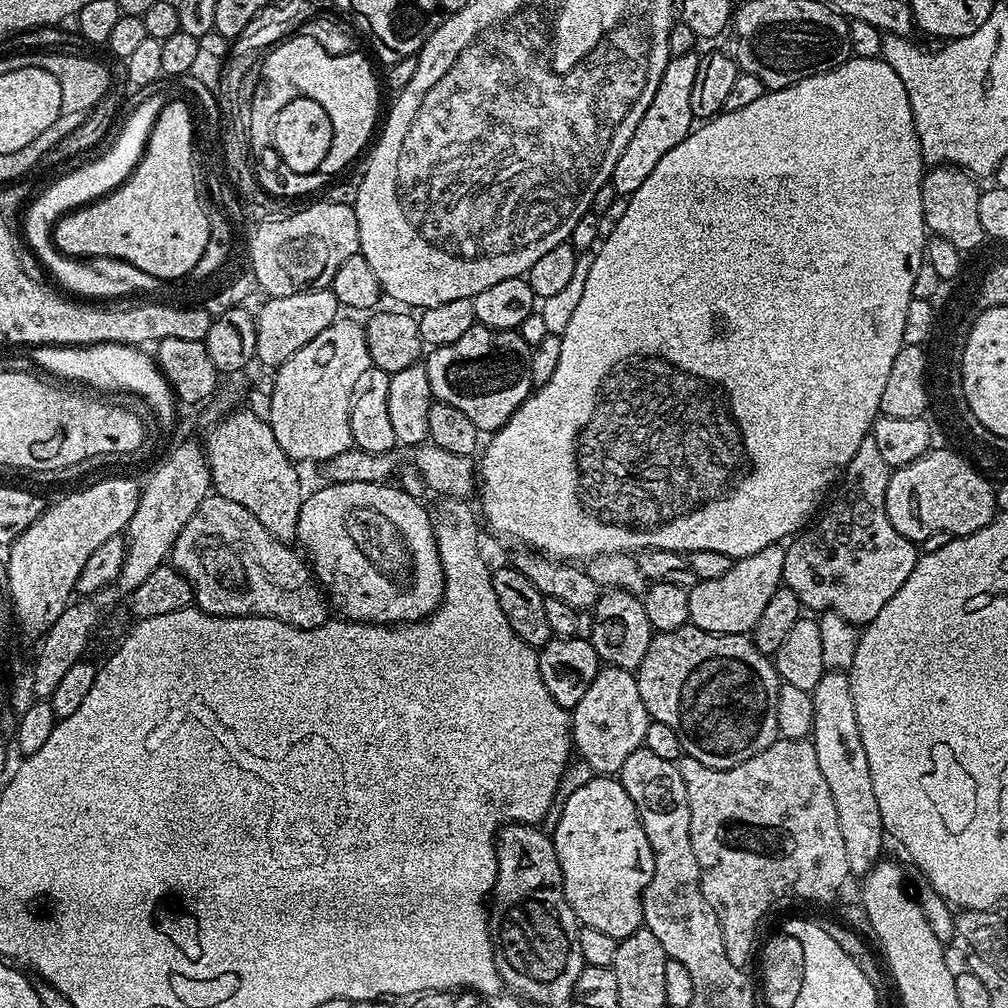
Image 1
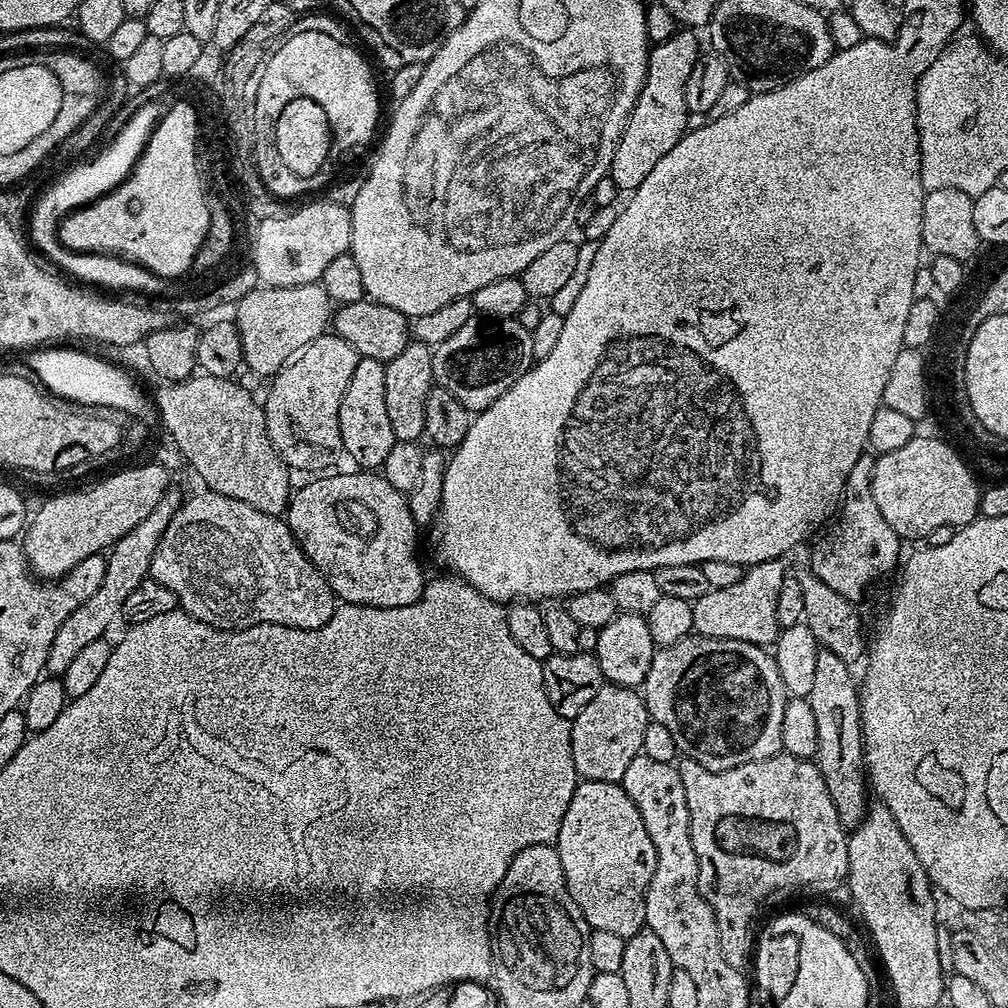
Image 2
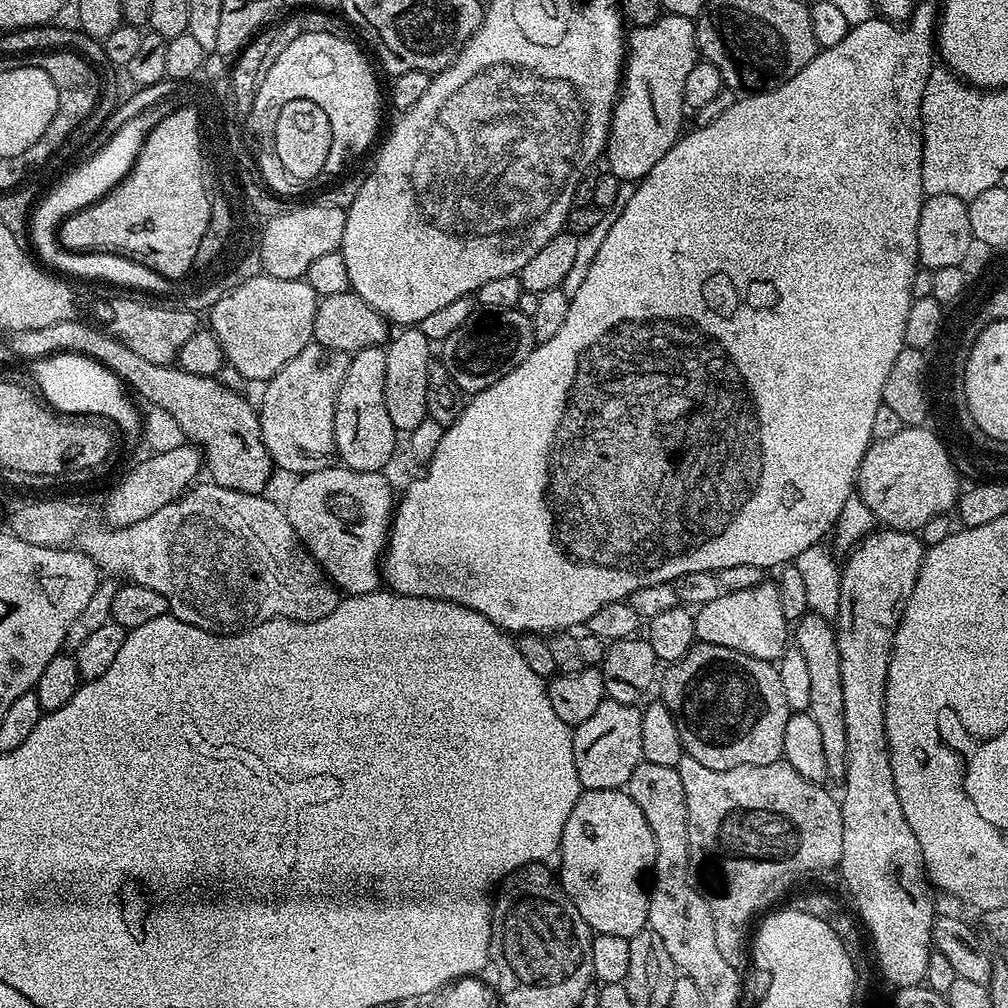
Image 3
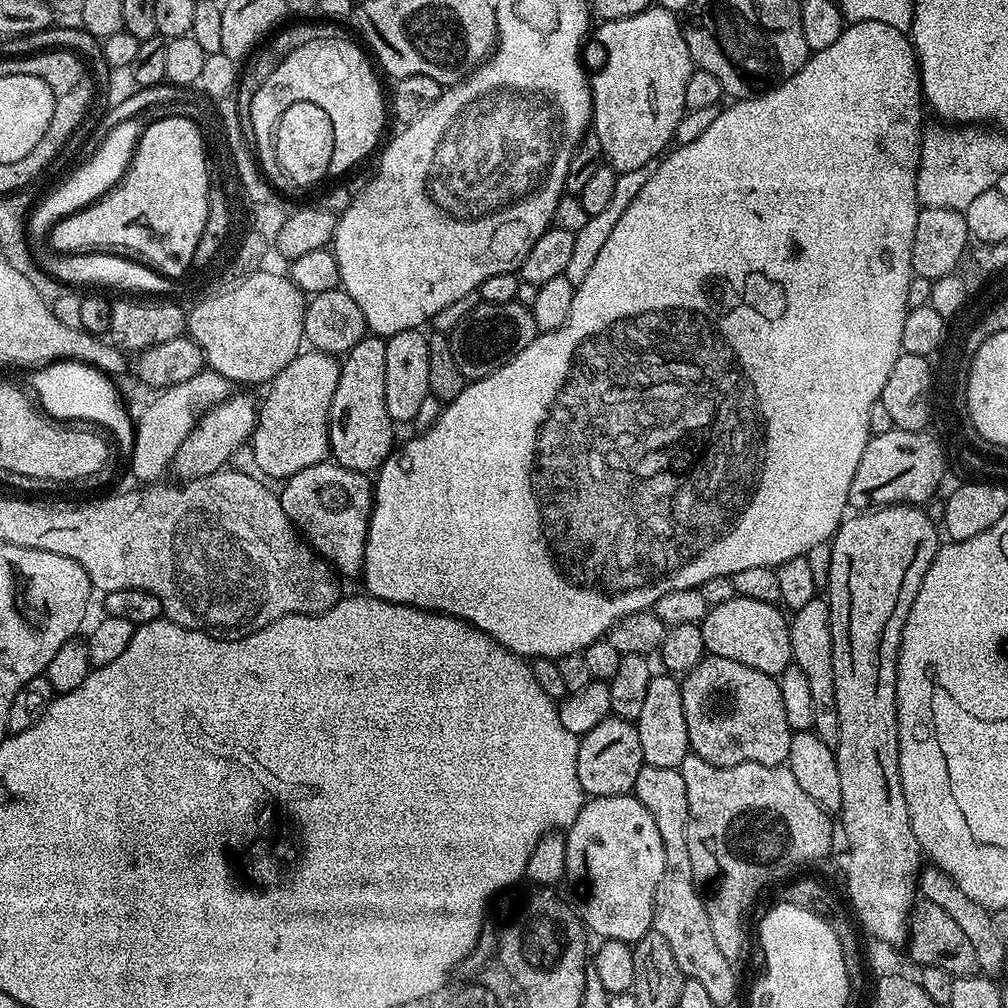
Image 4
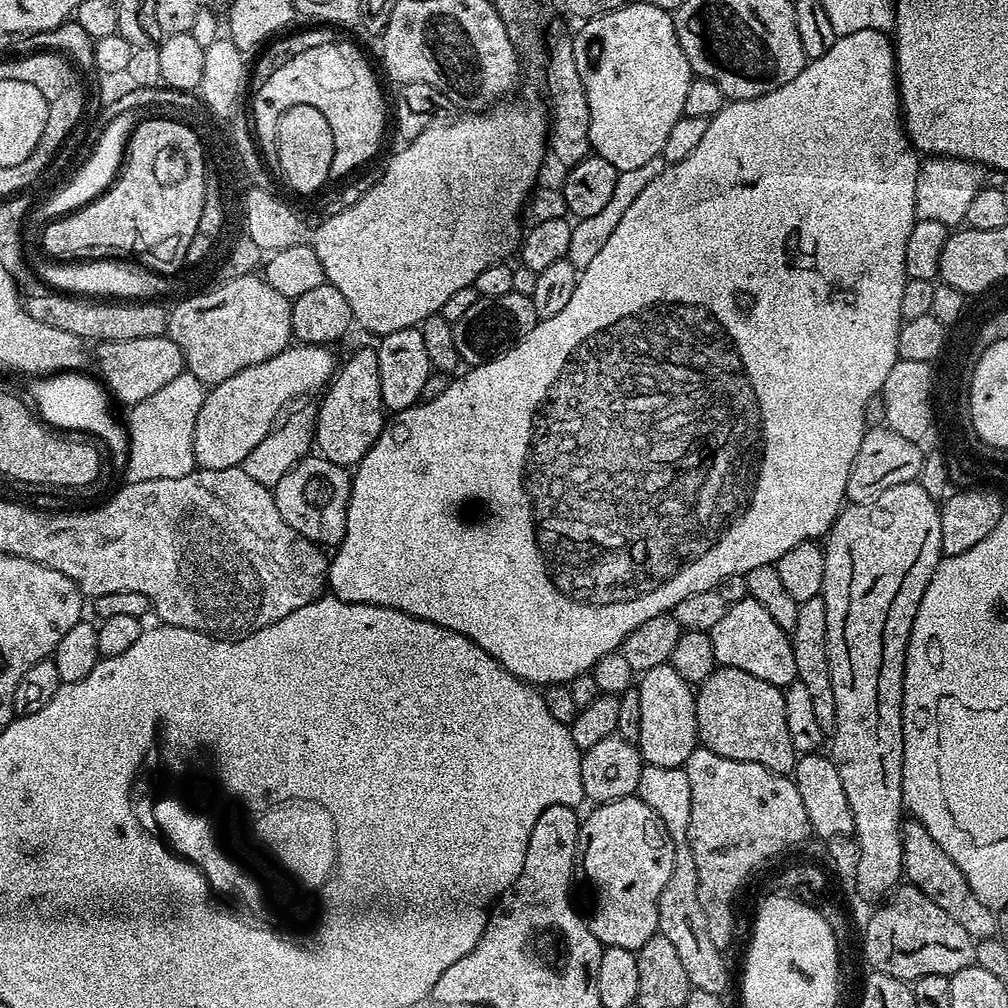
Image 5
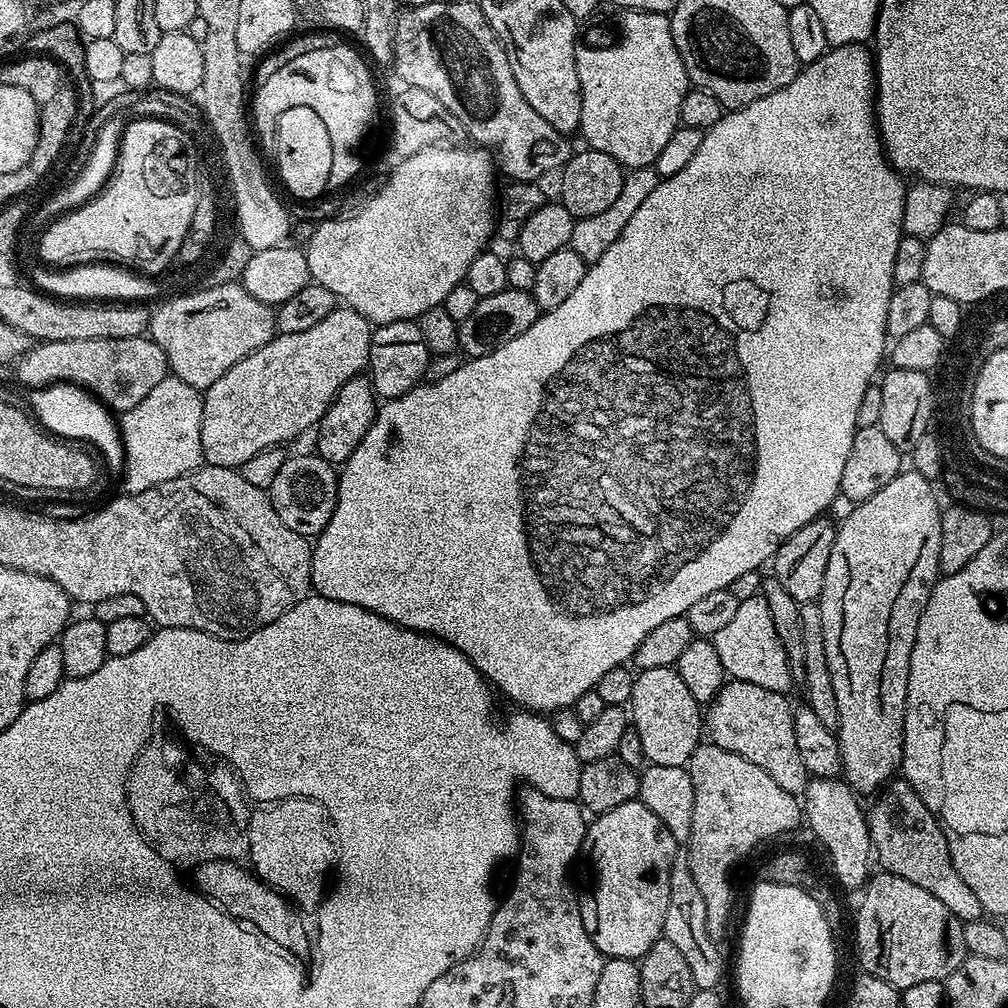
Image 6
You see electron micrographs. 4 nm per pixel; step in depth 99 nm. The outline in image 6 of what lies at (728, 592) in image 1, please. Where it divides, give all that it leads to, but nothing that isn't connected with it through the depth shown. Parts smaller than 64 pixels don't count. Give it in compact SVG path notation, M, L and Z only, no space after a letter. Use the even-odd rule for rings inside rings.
M763 594L740 602L731 622L718 634L710 637L714 650L718 650L718 659L722 662L725 673L731 679L742 682L754 682L754 686L763 686L766 690L787 693L794 684L792 671L782 646L782 638L774 630L770 615L770 606L766 606Z

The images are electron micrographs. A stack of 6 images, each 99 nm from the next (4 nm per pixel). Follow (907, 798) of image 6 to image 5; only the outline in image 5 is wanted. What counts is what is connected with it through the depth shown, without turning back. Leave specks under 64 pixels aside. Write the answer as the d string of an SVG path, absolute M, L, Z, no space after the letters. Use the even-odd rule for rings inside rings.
M911 818L905 819L900 830L900 841L903 879L911 887L922 890L930 902L942 906L942 910L946 910L946 914L950 914L950 918L954 918L954 922L958 922L958 926L962 926L962 930L966 930L973 940L993 939L996 936L996 912L988 908L986 902L974 894L974 890L970 890L970 882L966 882L962 870L958 870L958 866L954 866L952 859L946 855L946 850L942 850L942 846L926 834L926 826Z

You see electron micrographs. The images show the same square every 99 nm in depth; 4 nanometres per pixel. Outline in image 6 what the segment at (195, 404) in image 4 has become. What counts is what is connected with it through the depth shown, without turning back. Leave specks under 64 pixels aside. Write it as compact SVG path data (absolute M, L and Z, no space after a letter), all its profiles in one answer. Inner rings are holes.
M169 374L138 406L119 417L120 436L124 444L125 493L131 494L150 490L170 478L185 476L195 468L201 467L204 460L202 450L202 410L204 401L195 388L186 386L176 376Z

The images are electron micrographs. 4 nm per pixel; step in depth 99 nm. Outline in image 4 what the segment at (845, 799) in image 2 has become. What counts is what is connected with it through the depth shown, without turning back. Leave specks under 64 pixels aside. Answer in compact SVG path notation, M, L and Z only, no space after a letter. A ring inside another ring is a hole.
M817 598L791 613L788 626L792 663L806 674L810 694L814 701L812 728L822 742L835 745L838 742L838 706L834 702L834 642L827 599Z

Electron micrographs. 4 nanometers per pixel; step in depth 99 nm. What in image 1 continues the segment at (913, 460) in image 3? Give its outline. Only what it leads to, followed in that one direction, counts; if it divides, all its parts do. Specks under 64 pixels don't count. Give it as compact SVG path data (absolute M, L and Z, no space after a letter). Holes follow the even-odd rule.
M933 447L914 462L893 471L886 486L888 521L906 539L921 542L938 531L948 531L954 538L982 530L998 515L996 490L983 471L977 470L959 452Z

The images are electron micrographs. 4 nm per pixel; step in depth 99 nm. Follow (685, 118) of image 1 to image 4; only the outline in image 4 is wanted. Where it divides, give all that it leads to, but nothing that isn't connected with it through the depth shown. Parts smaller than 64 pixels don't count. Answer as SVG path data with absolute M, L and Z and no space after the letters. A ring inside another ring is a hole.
M650 6L642 10L642 14L630 18L597 23L582 49L582 63L588 73L588 84L592 87L591 127L601 143L601 154L607 167L619 174L652 164L673 143L678 122L686 111L686 82L690 82L694 70L677 13Z

